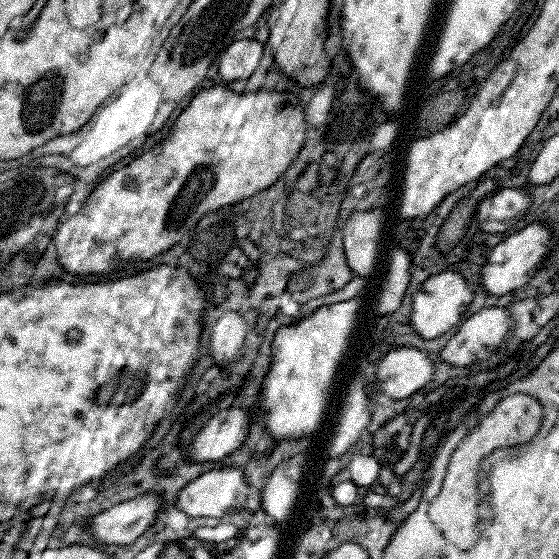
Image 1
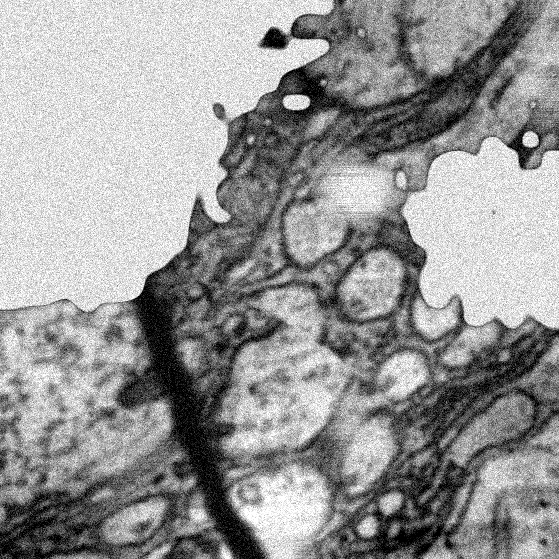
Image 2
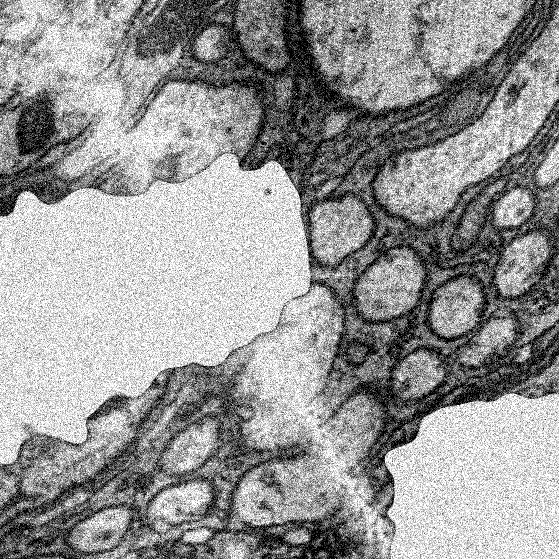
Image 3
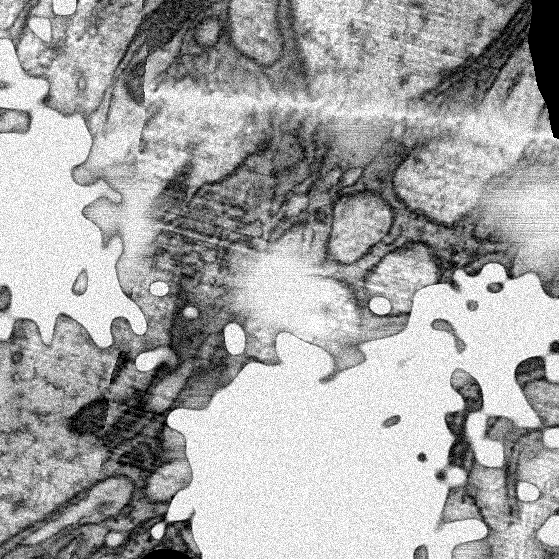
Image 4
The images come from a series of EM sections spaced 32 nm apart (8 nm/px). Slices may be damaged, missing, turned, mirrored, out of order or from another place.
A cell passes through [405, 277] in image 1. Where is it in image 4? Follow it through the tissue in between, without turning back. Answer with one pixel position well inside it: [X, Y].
[407, 278]

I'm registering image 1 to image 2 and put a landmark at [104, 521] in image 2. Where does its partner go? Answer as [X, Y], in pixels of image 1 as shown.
[92, 521]

